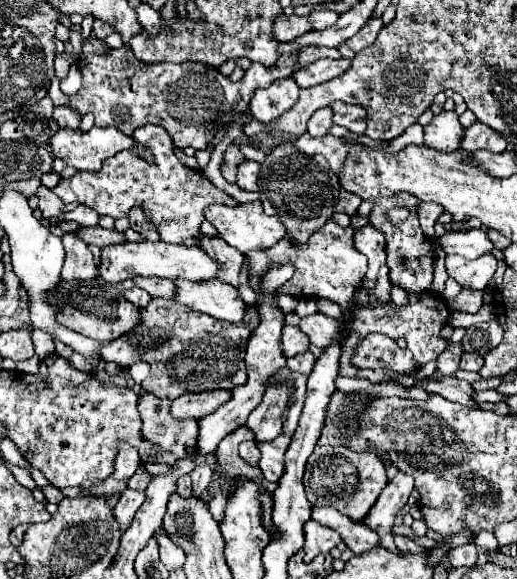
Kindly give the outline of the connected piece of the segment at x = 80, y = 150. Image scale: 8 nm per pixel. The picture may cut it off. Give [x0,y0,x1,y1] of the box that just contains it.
[50,127,156,171]

